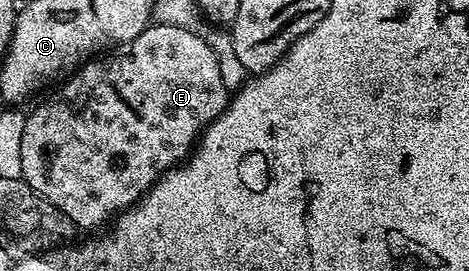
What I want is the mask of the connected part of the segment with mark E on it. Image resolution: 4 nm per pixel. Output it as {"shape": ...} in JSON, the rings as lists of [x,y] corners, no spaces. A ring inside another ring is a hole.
{"shape":[[[152,22],[147,25],[144,32],[137,34],[137,38],[133,38],[133,42],[120,44],[114,50],[86,61],[74,75],[64,79],[54,89],[56,92],[48,100],[41,101],[32,112],[26,113],[25,130],[21,130],[21,179],[37,194],[48,199],[53,206],[57,206],[62,214],[67,215],[76,229],[99,228],[103,223],[106,225],[123,209],[135,204],[158,182],[163,173],[182,164],[191,155],[191,150],[195,147],[201,133],[227,108],[229,89],[225,86],[225,78],[221,78],[221,66],[217,66],[217,56],[213,54],[206,35],[198,36],[199,34],[198,31],[189,28]]]}

